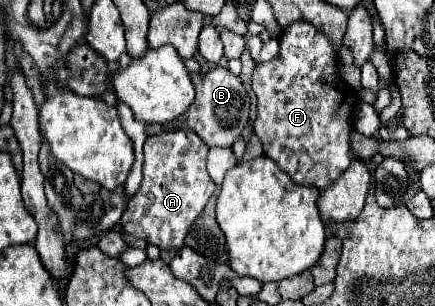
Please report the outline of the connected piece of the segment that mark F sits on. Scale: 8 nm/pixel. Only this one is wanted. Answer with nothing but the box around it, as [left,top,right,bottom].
[253,19,359,189]

